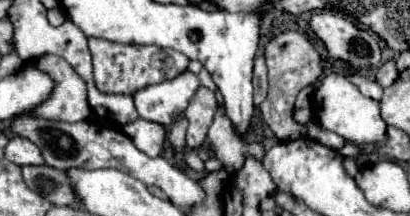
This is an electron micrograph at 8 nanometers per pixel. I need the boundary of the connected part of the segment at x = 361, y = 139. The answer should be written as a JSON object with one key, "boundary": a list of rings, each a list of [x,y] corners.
{"boundary":[[[331,73],[323,77],[321,85],[313,93],[313,111],[315,111],[317,123],[323,129],[341,135],[349,143],[367,145],[367,143],[385,139],[387,125],[379,115],[379,103],[369,97],[363,97],[361,91],[351,81],[347,81],[345,75]]]}

